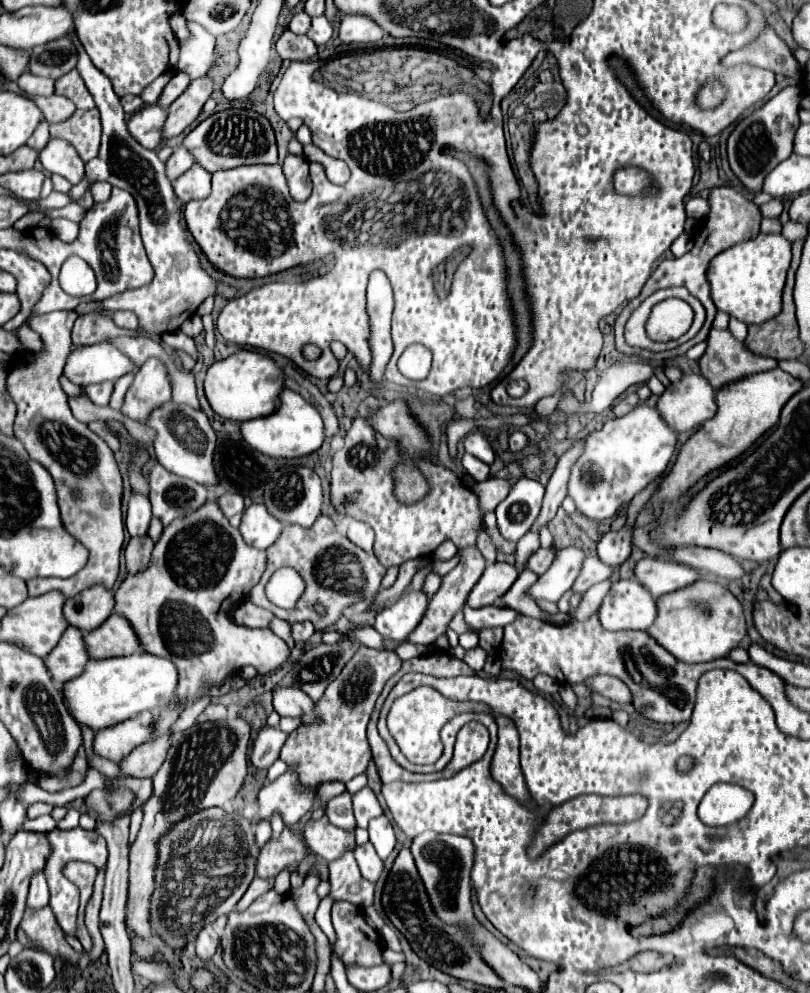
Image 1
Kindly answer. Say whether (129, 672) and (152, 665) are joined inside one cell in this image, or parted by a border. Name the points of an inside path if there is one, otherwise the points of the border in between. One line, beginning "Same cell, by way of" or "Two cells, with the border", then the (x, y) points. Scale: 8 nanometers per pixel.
Same cell, by way of (140, 665)

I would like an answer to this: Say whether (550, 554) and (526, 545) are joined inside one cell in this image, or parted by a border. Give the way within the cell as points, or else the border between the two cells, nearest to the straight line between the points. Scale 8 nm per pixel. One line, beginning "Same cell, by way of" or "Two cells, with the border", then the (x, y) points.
Two cells, with the border (526, 570), (526, 562), (529, 560), (529, 557), (541, 548)

